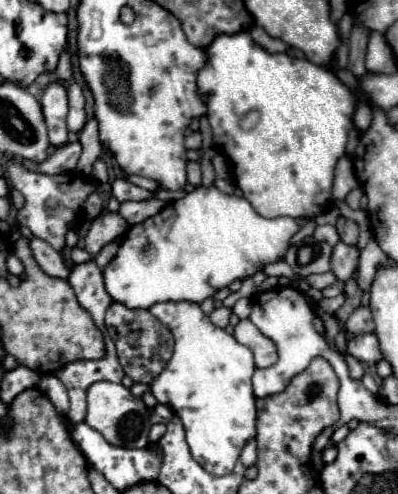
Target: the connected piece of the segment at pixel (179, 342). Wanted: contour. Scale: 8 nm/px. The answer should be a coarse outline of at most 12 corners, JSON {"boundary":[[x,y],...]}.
{"boundary":[[197,303],[149,309],[175,351],[151,383],[193,459],[233,471],[255,437],[251,349]]}

